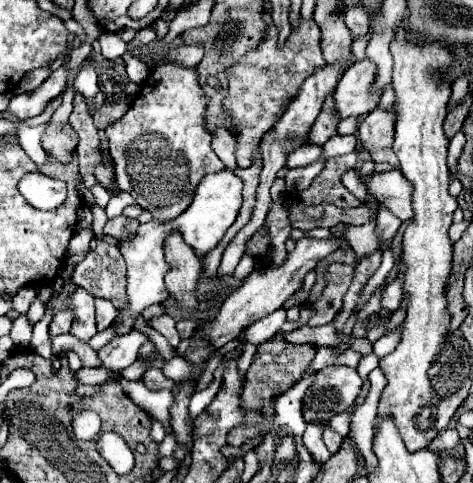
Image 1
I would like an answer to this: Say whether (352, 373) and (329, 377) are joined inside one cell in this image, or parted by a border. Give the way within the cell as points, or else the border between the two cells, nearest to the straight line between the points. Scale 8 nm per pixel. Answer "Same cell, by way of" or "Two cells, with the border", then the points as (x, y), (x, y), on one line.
Same cell, by way of (341, 375)

